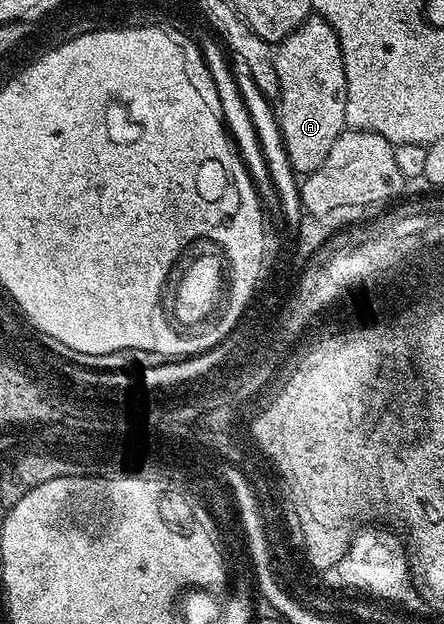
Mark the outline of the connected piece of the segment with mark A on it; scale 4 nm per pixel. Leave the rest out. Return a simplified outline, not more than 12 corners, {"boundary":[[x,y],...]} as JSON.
{"boundary":[[308,17],[278,43],[277,117],[296,175],[347,126],[343,49]]}

